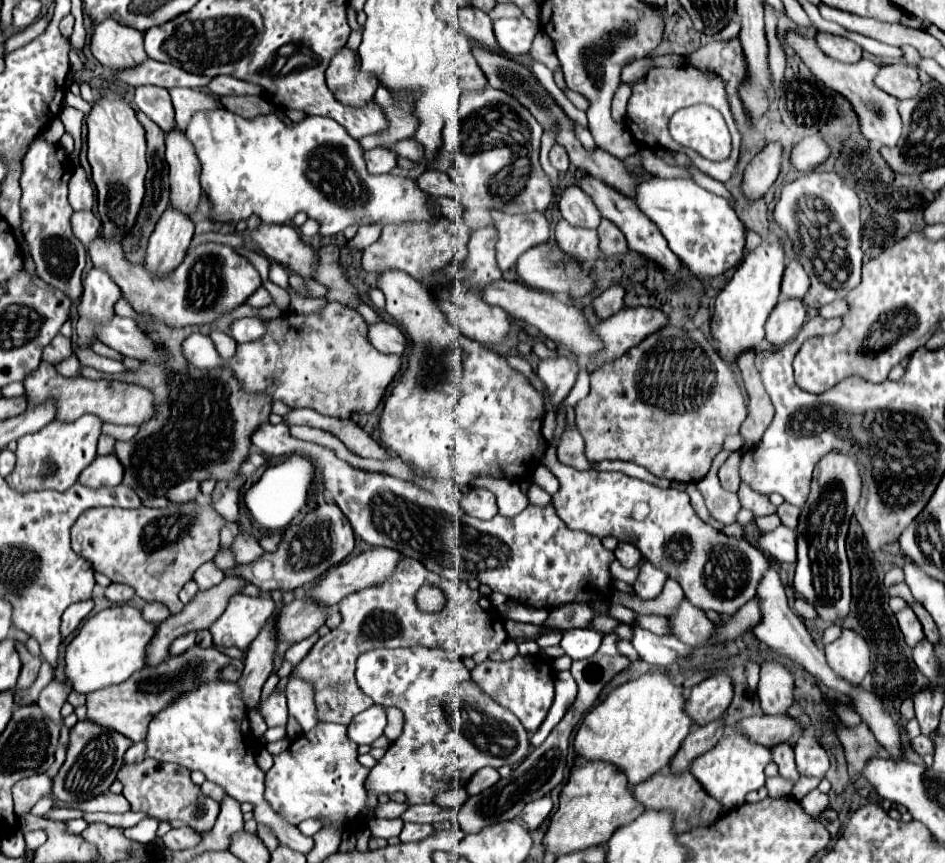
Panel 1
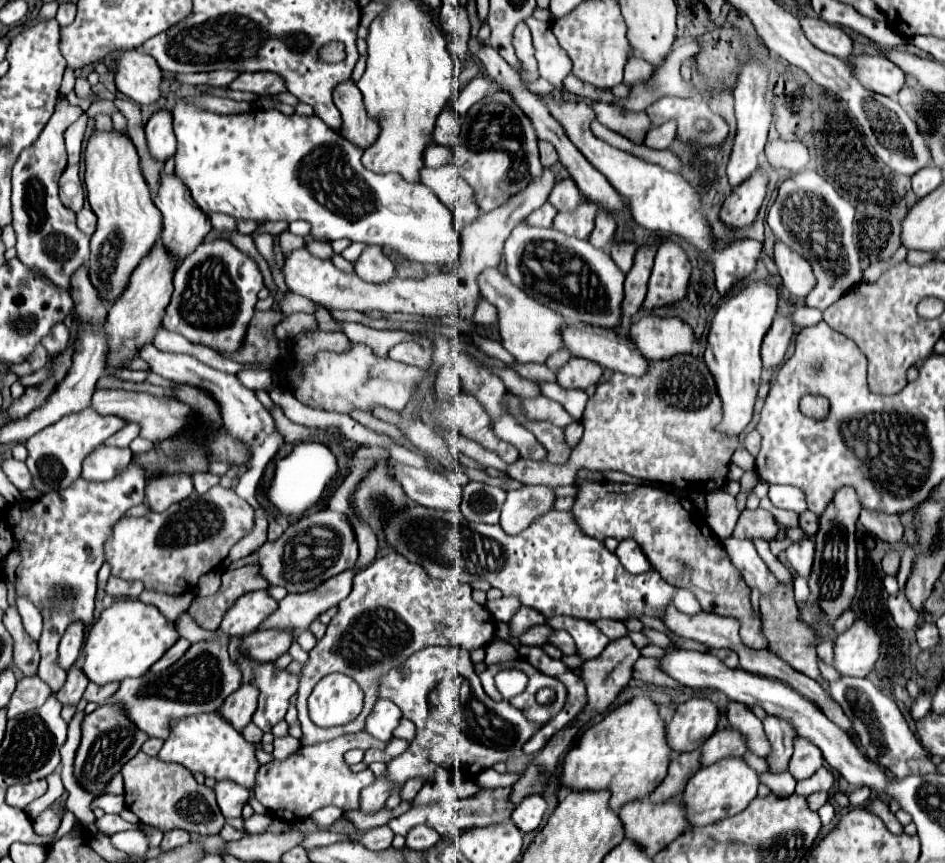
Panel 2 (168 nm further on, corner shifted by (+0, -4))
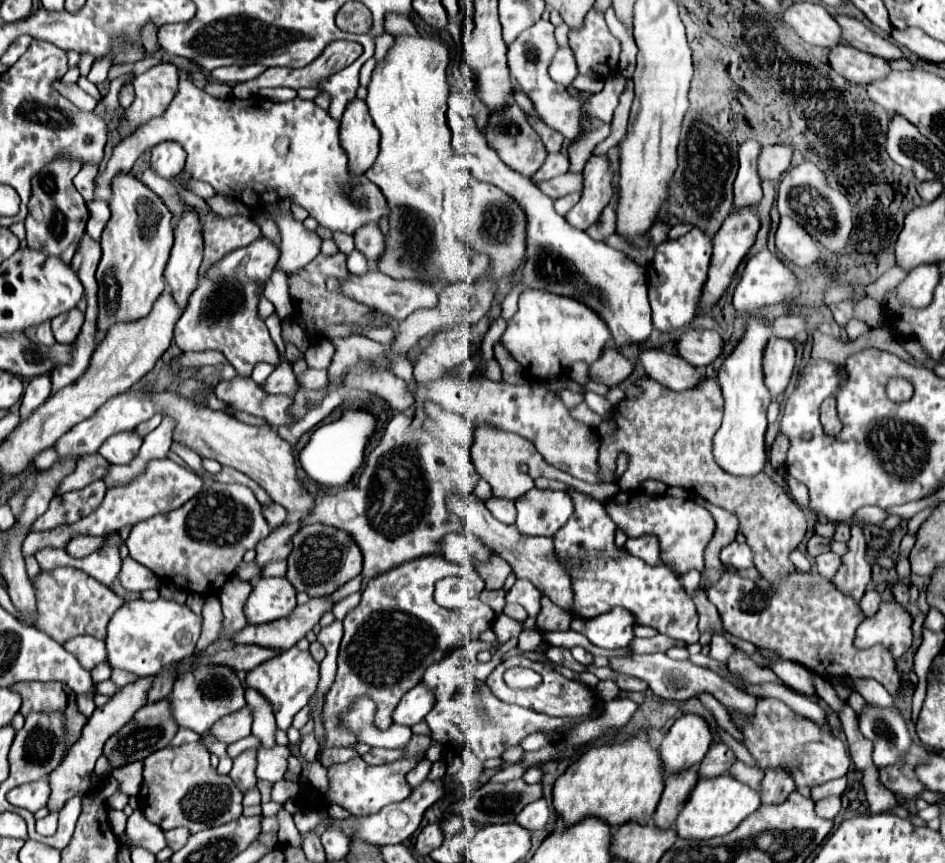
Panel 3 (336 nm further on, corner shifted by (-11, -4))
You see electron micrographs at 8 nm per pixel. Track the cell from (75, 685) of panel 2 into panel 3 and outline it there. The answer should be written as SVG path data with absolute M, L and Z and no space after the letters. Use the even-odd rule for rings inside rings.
M106 661L104 663L100 663L100 665L96 665L92 671L92 681L98 685L98 683L102 683L102 681L106 681L106 679L110 679L110 667L106 667Z

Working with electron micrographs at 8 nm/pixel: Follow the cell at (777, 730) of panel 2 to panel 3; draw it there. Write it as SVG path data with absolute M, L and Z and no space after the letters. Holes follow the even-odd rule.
M770 767L762 779L762 803L780 803L796 789L790 769Z

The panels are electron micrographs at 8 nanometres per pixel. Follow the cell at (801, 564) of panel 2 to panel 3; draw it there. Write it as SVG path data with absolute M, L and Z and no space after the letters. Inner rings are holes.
M820 553L816 559L814 559L814 565L816 565L816 571L826 577L828 581L834 577L834 571L838 569L838 563L840 563L840 557L836 553Z

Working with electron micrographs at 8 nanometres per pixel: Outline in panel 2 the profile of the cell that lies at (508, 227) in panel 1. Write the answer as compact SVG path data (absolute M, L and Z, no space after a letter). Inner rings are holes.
M547 201L547 203L543 203L543 207L539 207L537 211L533 211L527 217L527 223L529 225L537 225L537 227L551 227L555 215L557 215L557 209Z

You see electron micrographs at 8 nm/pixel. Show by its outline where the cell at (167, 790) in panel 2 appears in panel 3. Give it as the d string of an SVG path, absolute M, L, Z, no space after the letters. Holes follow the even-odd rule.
M198 741L198 743L180 745L180 747L164 747L144 759L144 781L138 793L138 807L148 821L160 825L164 831L176 829L176 827L188 827L190 833L198 833L198 831L220 827L238 819L242 815L242 793L234 787L228 775L218 775L210 767L210 753Z

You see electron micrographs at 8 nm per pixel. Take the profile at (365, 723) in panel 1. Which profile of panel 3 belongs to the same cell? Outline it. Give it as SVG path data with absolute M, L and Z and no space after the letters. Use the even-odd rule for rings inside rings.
M418 683L414 689L410 689L402 697L402 701L398 703L398 707L392 713L392 719L398 725L412 727L426 717L432 705L434 705L434 697L430 695L430 691L426 691L426 687L422 687L422 683Z

